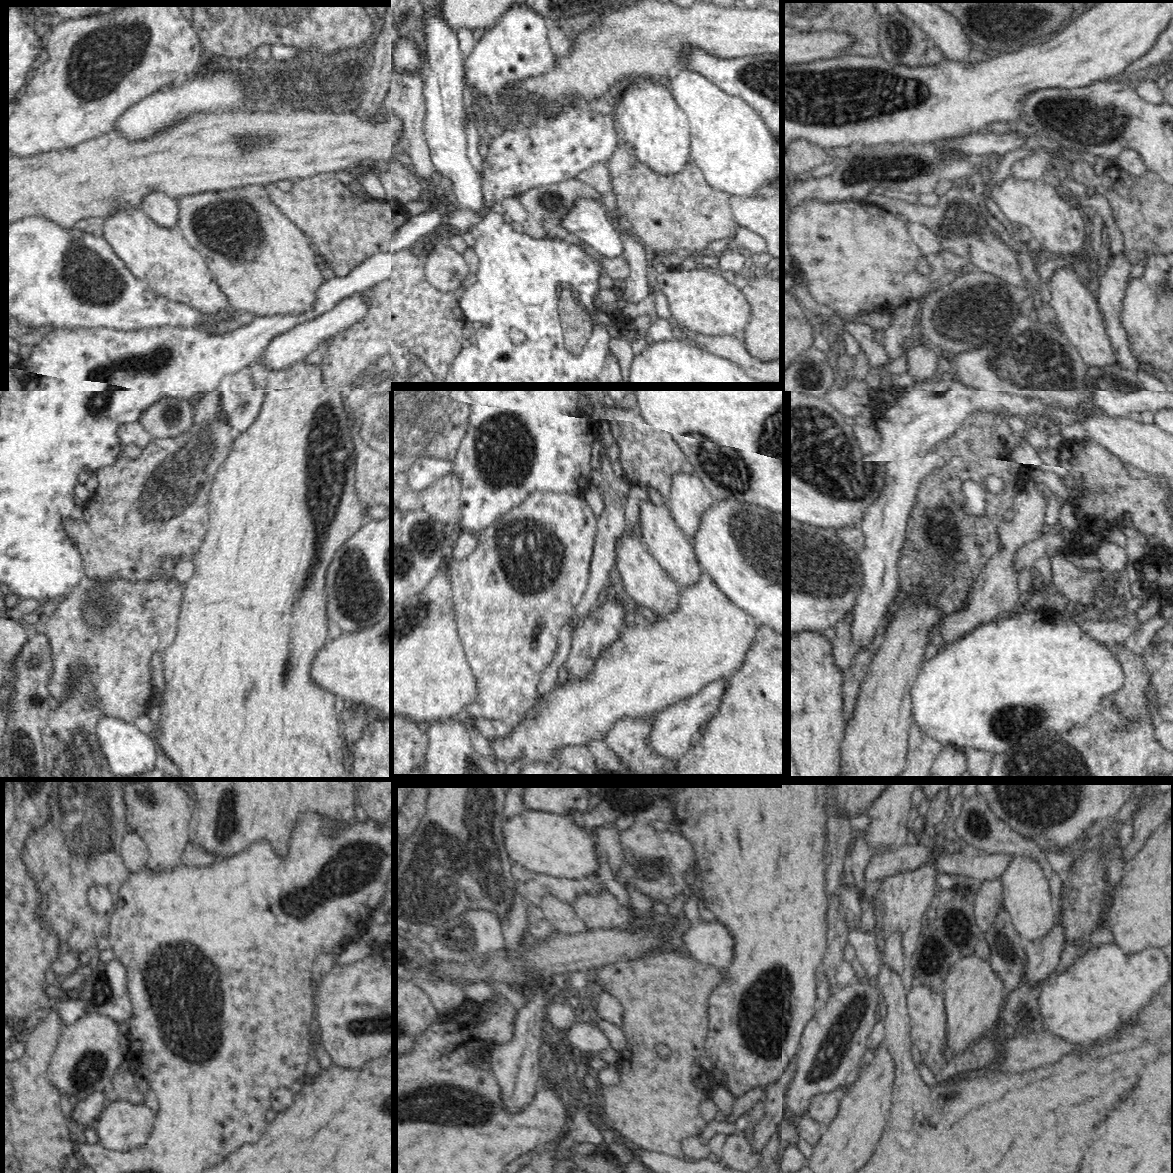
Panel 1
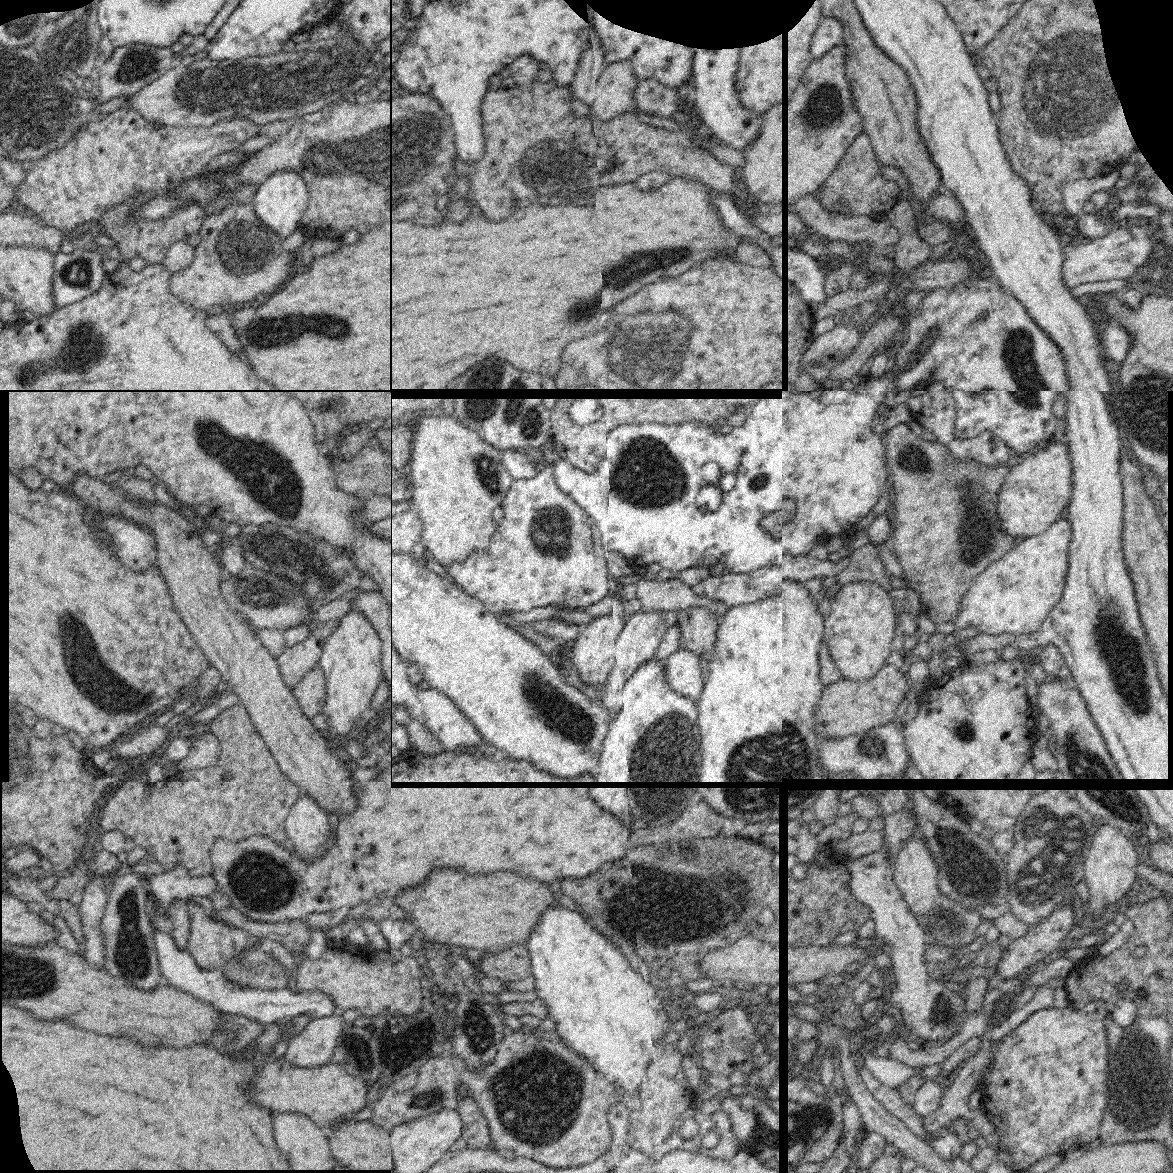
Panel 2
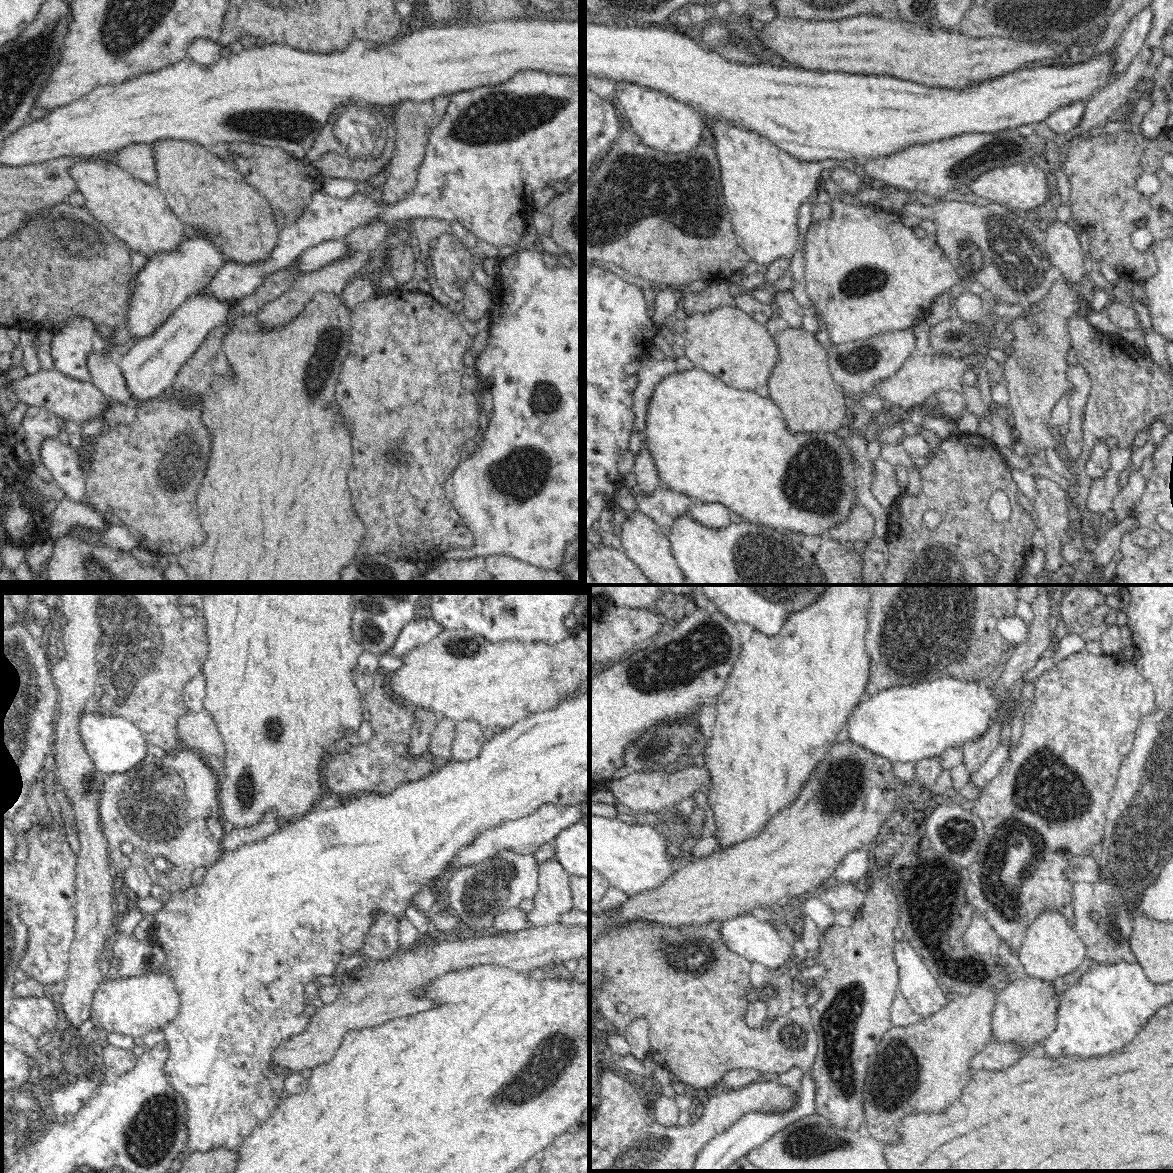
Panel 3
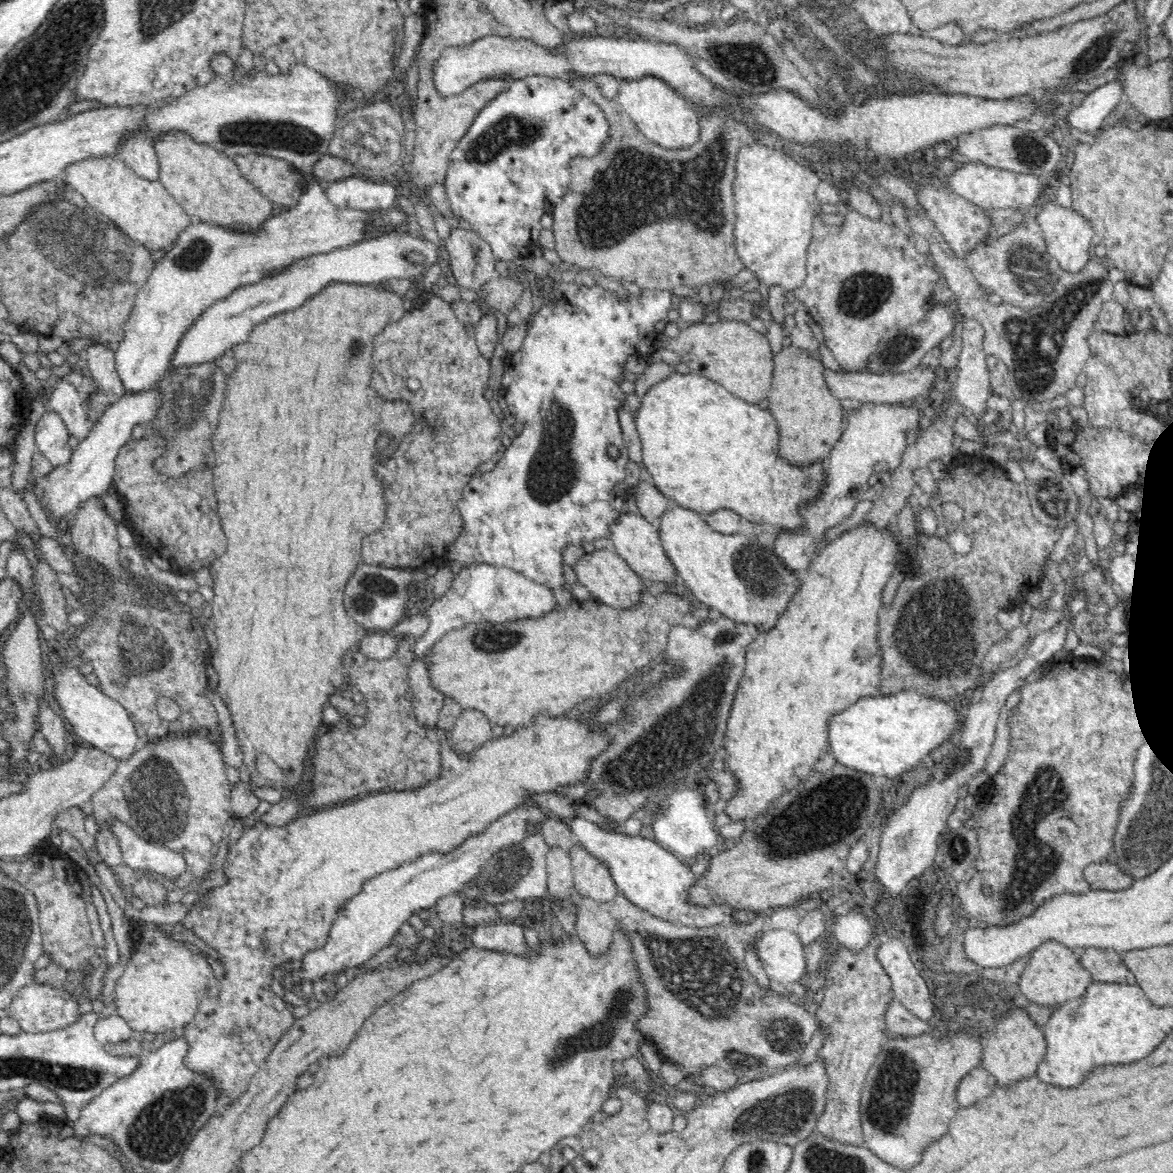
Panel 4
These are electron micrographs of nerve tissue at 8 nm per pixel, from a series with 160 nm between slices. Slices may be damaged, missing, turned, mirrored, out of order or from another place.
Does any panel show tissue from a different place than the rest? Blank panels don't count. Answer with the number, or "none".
none

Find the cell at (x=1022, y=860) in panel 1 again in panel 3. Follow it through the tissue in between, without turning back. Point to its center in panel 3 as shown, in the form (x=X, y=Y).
(x=1050, y=949)

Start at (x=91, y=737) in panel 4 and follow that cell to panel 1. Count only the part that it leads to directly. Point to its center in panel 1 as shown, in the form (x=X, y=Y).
(x=130, y=752)

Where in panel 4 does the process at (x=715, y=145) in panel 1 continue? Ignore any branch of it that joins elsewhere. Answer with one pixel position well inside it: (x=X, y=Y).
(x=776, y=203)

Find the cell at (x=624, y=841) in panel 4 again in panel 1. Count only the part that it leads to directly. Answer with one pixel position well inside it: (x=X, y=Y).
(x=546, y=843)

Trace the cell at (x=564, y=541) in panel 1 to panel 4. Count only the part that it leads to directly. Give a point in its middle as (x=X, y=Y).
(x=480, y=594)

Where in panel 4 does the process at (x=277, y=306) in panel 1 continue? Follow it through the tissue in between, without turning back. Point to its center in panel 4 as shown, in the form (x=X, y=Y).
(x=208, y=185)

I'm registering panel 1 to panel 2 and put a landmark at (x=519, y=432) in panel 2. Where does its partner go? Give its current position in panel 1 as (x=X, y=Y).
(x=421, y=559)

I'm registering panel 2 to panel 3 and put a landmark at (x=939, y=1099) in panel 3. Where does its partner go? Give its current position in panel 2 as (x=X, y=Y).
(x=218, y=1093)

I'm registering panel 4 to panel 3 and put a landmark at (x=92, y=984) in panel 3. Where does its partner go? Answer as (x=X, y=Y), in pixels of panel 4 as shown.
(x=89, y=976)

